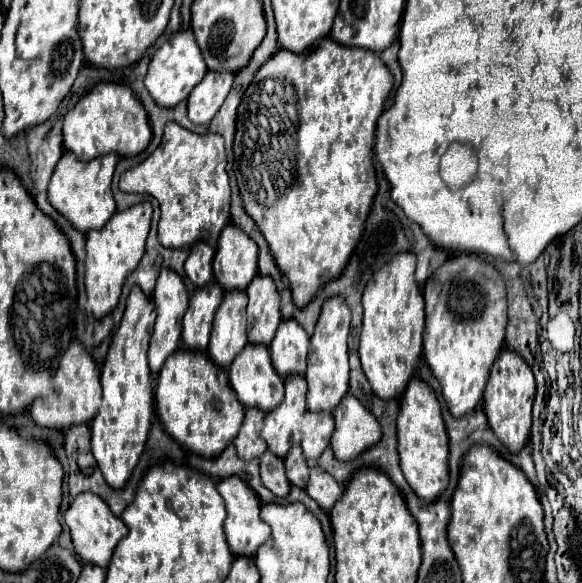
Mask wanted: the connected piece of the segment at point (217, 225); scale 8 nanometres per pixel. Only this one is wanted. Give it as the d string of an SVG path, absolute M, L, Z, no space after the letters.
M177 122L165 126L161 144L141 164L129 168L119 178L123 192L139 192L157 198L161 220L157 240L165 248L189 248L195 240L217 246L219 232L229 222L231 188L227 176L227 158L219 134L195 134Z

